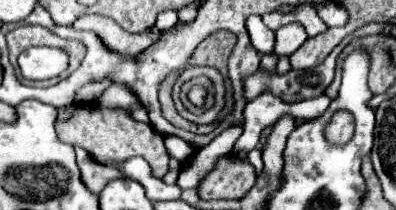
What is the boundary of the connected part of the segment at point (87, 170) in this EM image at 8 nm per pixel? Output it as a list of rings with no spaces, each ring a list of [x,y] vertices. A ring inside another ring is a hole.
[[[76,149],[76,163],[80,167],[80,177],[82,183],[92,191],[92,193],[100,193],[104,189],[104,185],[108,183],[108,179],[114,177],[125,177],[117,169],[106,167],[102,163],[96,163],[84,149]]]

